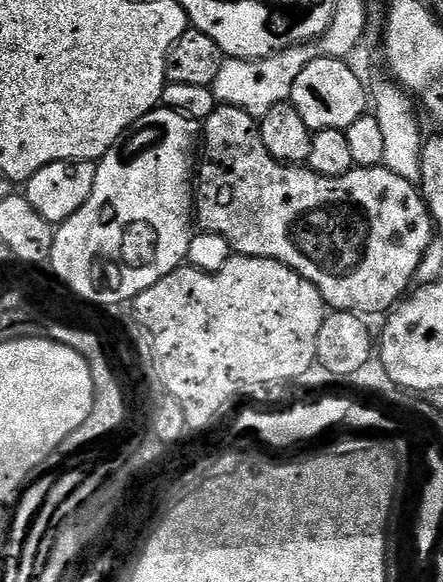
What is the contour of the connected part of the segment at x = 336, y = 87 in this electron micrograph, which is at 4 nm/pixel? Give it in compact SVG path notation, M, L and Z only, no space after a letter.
M319 56L296 76L296 84L292 84L289 102L294 105L296 112L308 124L310 131L315 130L344 130L356 124L360 116L368 110L368 86L365 81L358 79L358 74L349 66L349 61L341 58Z

